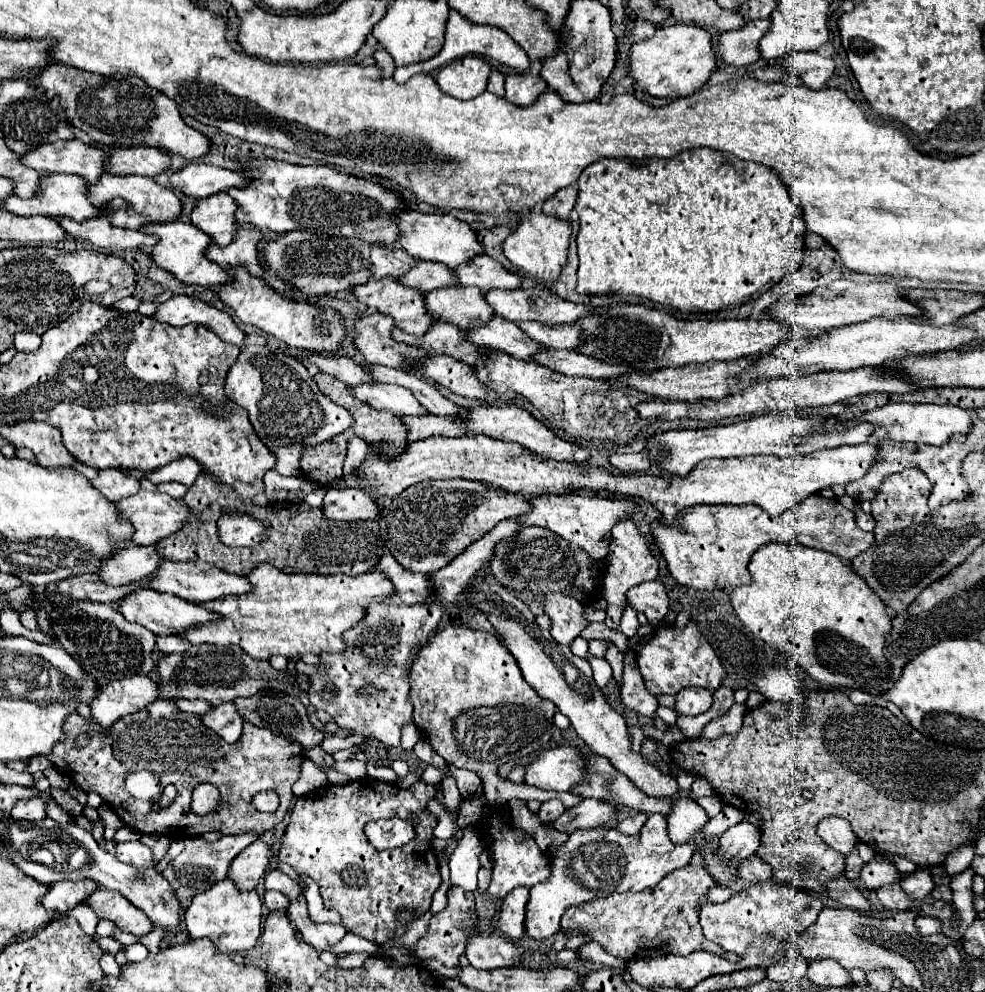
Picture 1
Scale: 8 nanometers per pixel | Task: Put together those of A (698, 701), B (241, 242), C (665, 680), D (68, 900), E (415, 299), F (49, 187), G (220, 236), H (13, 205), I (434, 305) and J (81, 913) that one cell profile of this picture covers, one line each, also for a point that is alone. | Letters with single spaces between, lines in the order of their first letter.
A
B
C
D
E
F H
G
I
J

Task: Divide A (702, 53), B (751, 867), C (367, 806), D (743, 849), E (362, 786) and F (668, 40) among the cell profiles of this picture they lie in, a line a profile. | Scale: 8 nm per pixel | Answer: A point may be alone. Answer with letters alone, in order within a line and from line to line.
A F
B
C E
D

